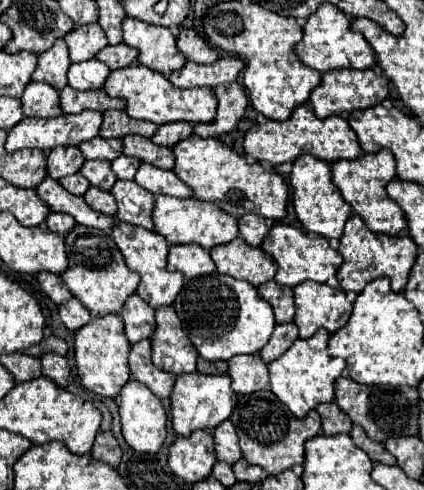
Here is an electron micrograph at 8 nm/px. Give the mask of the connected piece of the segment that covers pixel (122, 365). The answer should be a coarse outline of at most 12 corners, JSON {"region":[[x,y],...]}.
{"region":[[94,318],[76,332],[82,384],[116,398],[130,380],[124,324]]}

